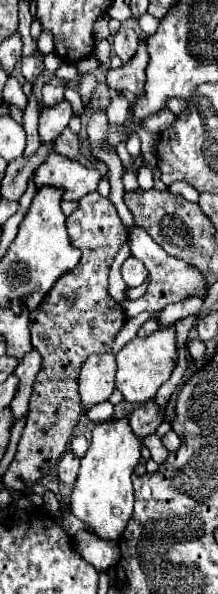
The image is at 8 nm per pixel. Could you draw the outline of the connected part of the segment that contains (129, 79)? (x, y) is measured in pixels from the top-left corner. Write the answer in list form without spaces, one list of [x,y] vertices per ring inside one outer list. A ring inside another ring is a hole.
[[[147,38],[139,40],[139,48],[137,54],[123,64],[119,70],[109,70],[107,74],[107,84],[109,88],[121,88],[121,90],[131,90],[133,94],[141,94],[141,86],[145,82],[145,66],[149,60],[149,52],[147,52]]]

